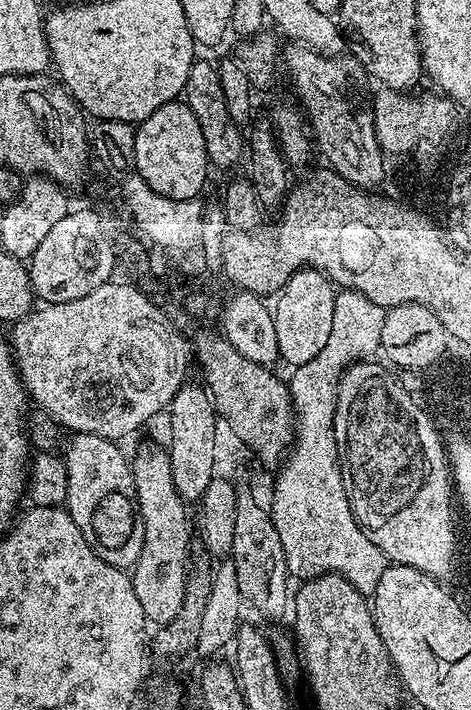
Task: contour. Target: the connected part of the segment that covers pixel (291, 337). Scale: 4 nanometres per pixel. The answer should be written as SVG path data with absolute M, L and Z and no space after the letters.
M304 269L295 272L277 295L272 311L280 358L291 367L304 365L326 346L334 320L336 290L321 272Z

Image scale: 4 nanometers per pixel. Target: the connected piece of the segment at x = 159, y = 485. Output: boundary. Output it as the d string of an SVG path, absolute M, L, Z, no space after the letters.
M144 444L132 456L131 468L137 490L137 508L144 523L142 550L130 569L134 594L142 605L145 621L156 626L168 624L178 614L183 600L194 524L188 521L186 501L174 490L174 474L170 466L167 447Z

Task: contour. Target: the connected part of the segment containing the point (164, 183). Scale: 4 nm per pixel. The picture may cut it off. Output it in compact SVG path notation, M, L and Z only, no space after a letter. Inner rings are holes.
M179 99L171 100L166 106L158 106L150 118L136 128L134 142L134 168L148 183L150 190L175 200L194 200L201 194L210 171L206 143L202 129L190 106Z

